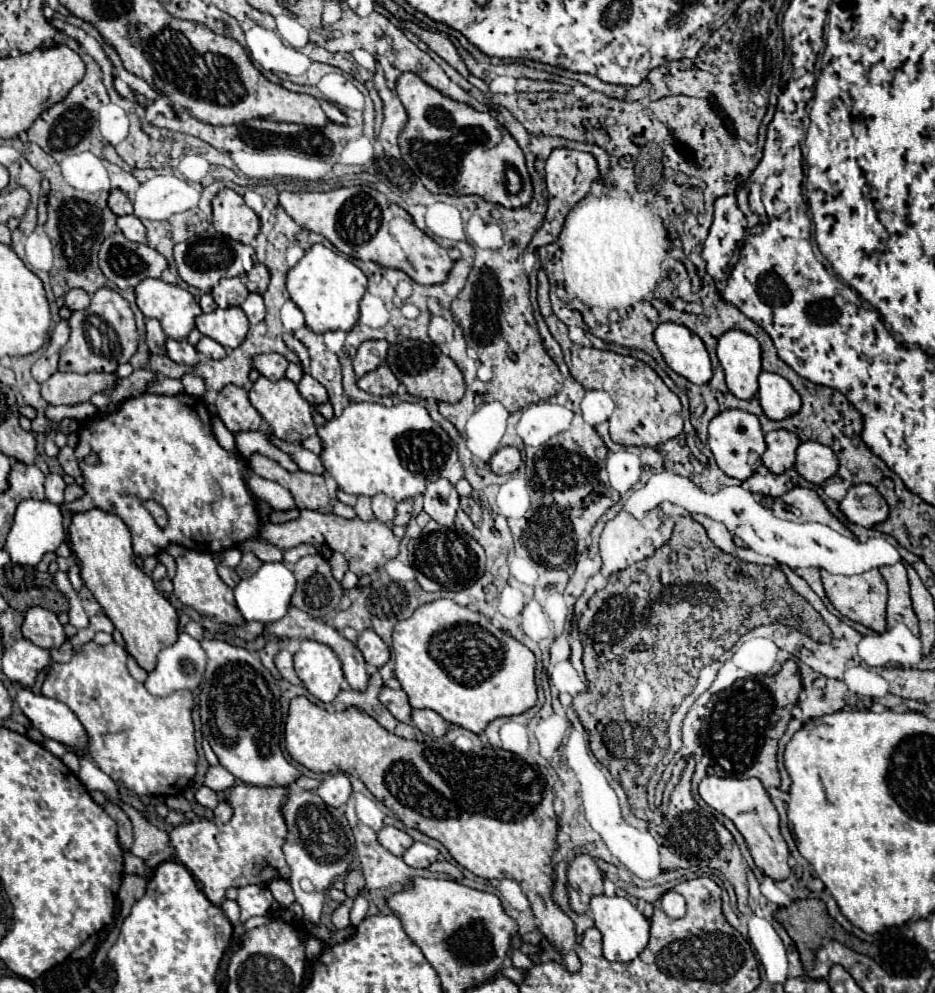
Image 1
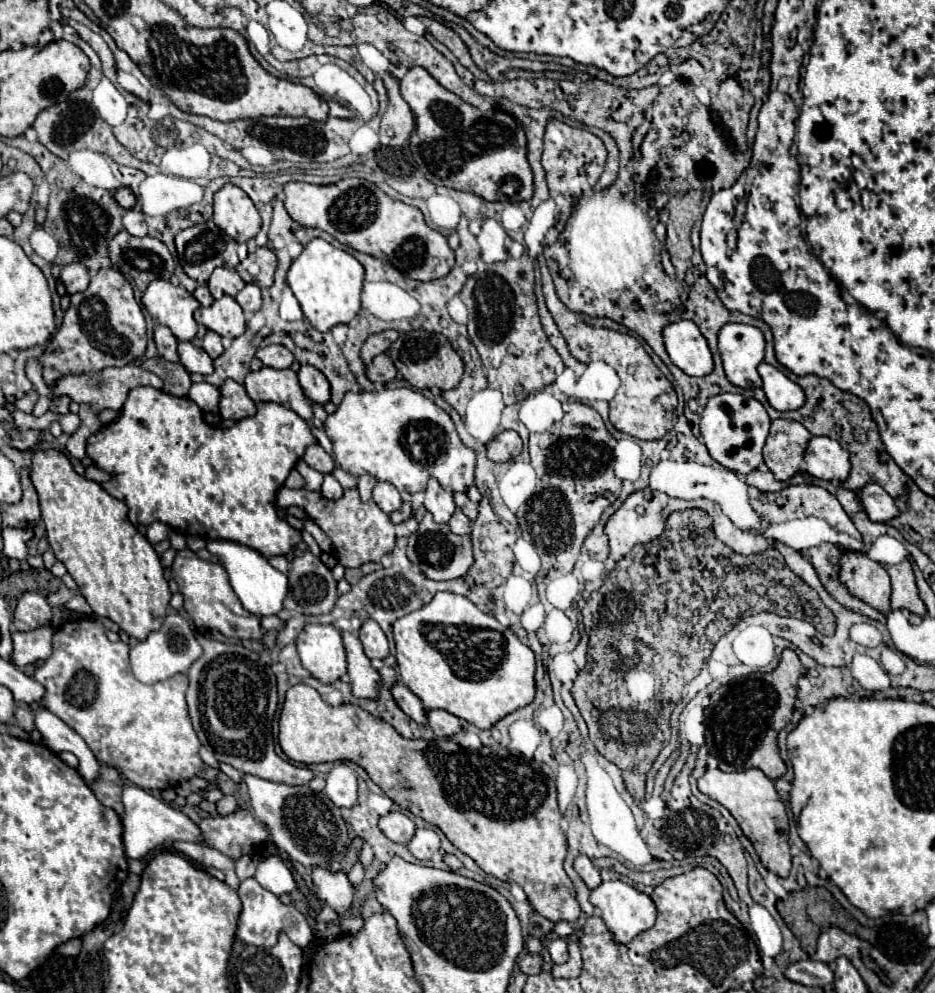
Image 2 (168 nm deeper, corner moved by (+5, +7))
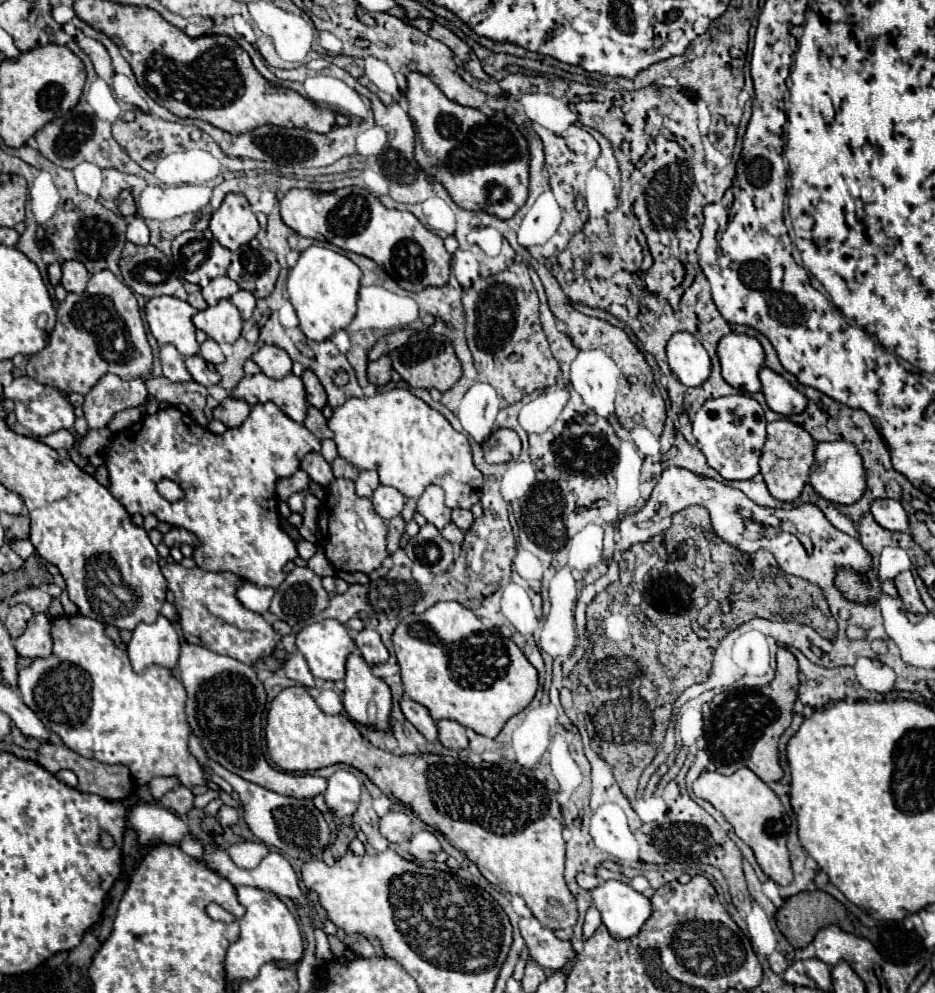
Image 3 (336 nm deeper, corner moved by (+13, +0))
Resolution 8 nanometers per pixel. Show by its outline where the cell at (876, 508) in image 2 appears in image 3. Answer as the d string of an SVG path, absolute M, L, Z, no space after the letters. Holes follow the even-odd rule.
M877 499L871 505L871 513L879 525L891 531L909 531L909 515L895 499Z

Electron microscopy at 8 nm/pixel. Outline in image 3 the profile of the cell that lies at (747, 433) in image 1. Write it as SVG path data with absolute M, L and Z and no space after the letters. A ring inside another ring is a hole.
M729 395L709 399L693 419L693 435L697 447L705 453L707 463L721 473L721 477L739 481L753 479L759 473L759 457L765 443L765 413L763 407L749 395Z

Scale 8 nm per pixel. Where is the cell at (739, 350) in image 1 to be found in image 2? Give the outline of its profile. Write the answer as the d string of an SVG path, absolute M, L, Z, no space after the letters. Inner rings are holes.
M725 324L719 332L719 354L731 384L751 390L761 388L757 366L763 360L765 340L759 328L747 324Z

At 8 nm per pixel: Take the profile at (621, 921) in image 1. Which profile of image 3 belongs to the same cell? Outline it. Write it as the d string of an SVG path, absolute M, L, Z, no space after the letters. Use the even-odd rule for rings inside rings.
M605 881L591 891L593 905L601 911L603 923L615 939L629 939L639 933L651 915L651 901L621 881Z

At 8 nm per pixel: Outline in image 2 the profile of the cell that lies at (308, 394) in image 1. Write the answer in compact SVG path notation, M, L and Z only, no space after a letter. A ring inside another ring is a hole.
M301 366L301 370L299 370L299 384L301 384L305 396L311 402L317 402L317 404L329 402L329 398L331 398L329 382L327 382L327 378L317 368Z

